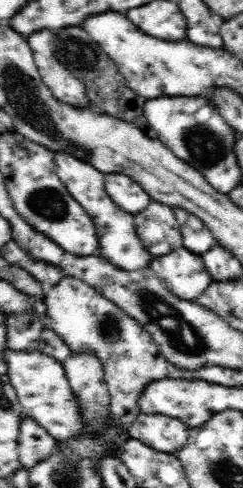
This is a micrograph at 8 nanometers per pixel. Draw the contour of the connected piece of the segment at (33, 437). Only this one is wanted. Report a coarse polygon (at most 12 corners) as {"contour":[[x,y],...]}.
{"contour":[[23,417],[17,453],[24,469],[57,451],[55,439]]}

